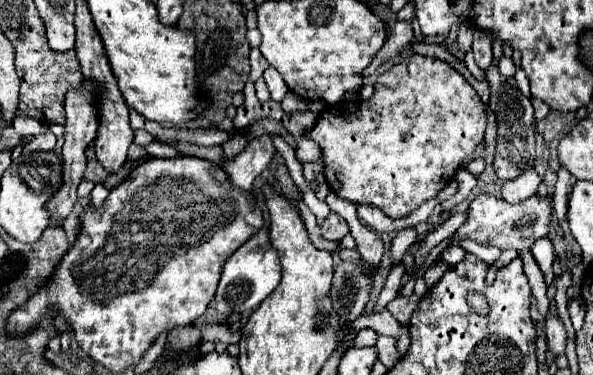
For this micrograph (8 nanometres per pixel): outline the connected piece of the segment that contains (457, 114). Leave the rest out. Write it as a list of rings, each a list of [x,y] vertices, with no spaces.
[[[413,55],[377,77],[375,93],[369,101],[343,101],[325,107],[317,117],[317,125],[307,135],[317,141],[323,151],[325,179],[331,191],[351,203],[379,207],[397,219],[411,215],[423,201],[437,197],[439,191],[453,181],[463,159],[483,143],[485,123],[485,103],[461,73],[447,61]]]

